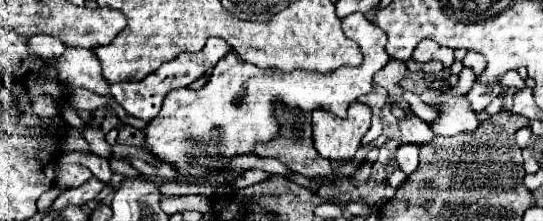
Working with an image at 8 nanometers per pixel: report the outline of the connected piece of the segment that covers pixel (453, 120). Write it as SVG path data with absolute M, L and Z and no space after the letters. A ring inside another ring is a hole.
M452 75L445 79L447 86L429 90L421 98L423 102L437 106L439 116L431 122L431 130L435 136L455 136L461 132L471 132L479 126L479 120L475 112L471 110L467 102L467 94L449 94L458 83L459 76ZM459 114L471 114L471 116L459 116Z

